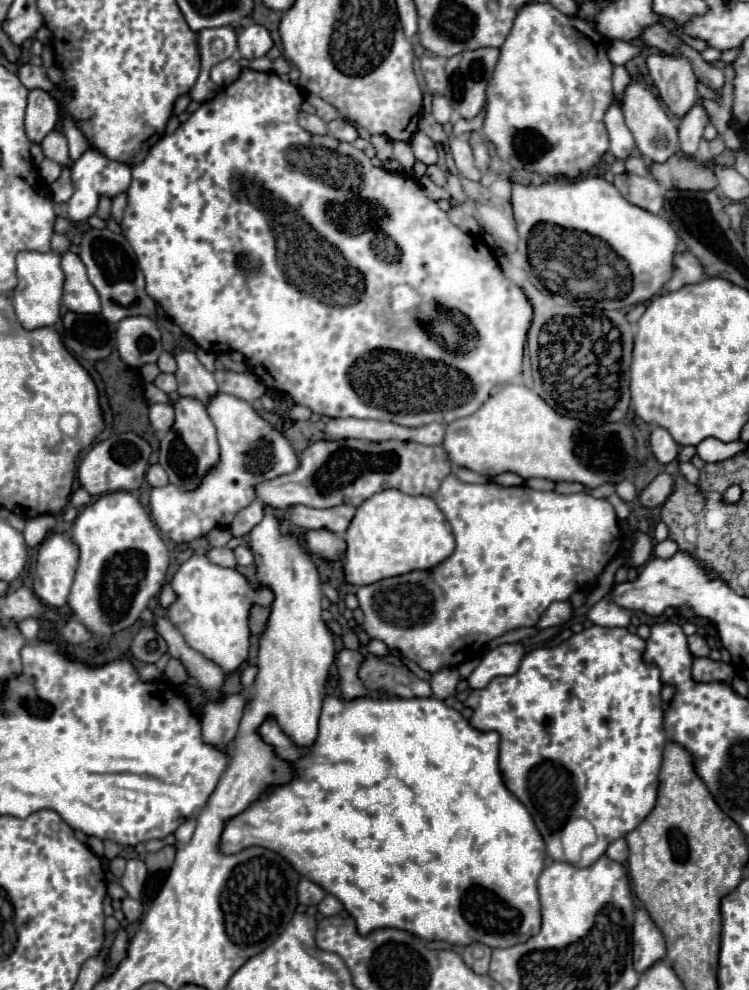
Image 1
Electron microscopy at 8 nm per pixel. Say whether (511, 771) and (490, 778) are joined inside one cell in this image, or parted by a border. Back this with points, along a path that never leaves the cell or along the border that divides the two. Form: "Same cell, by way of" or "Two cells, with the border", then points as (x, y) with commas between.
Two cells, with the border (469, 720), (476, 730), (494, 731), (500, 735), (498, 764), (504, 784), (530, 811), (531, 817), (534, 819), (536, 828), (542, 835), (545, 844)

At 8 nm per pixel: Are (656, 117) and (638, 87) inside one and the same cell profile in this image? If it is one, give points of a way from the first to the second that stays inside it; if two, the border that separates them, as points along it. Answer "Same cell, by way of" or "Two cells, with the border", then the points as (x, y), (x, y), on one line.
Same cell, by way of (647, 101)

